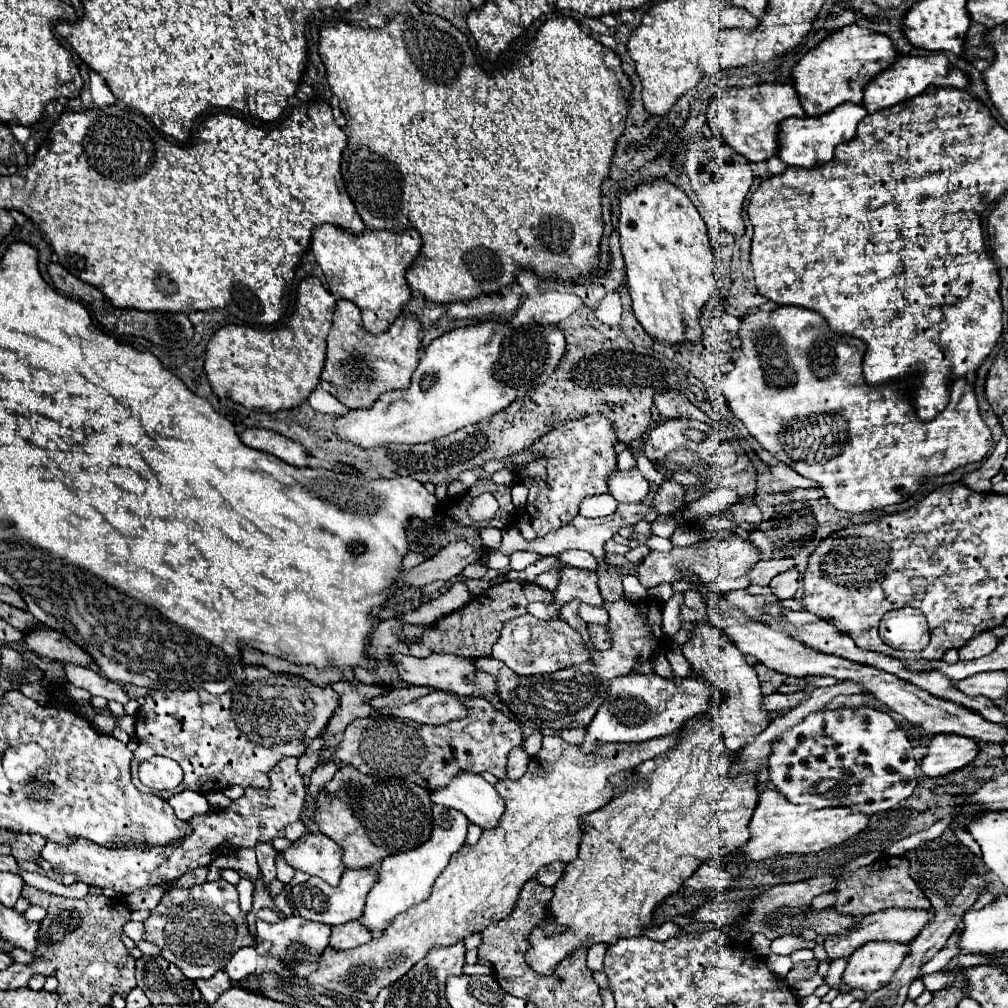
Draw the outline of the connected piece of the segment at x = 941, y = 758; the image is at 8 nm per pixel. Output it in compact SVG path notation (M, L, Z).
M935 735L927 741L927 755L921 761L921 771L927 777L943 777L975 761L979 743L961 735Z

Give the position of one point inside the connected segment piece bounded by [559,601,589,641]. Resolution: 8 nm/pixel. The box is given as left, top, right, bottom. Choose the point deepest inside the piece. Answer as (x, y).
(569, 614)

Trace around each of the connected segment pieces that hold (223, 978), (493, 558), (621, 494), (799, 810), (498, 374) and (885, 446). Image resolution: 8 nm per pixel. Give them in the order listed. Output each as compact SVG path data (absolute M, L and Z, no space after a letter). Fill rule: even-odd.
M217 971L217 973L215 973L213 977L209 977L209 979L195 981L195 985L197 985L197 989L201 991L201 997L203 997L207 1003L215 1003L217 997L219 997L223 991L227 991L227 989L233 987L231 979L229 979L223 971Z
M492 552L489 556L486 566L495 570L503 570L509 566L509 556L501 552Z
M637 467L631 471L613 471L607 485L619 503L641 503L649 493L649 483Z
M765 789L759 795L759 803L749 823L749 831L753 837L741 847L741 851L745 857L753 861L761 861L773 855L819 853L823 849L837 847L849 837L861 833L863 829L867 829L867 823L869 823L869 815L863 815L857 809L849 809L849 807L815 809L809 805L793 805L785 797L781 797L781 793Z
M485 319L437 337L421 355L411 385L379 397L371 409L339 417L335 433L365 449L389 443L427 443L509 407L531 387L545 383L565 355L565 335L555 325L511 325Z
M777 307L775 311L755 311L741 319L739 357L731 373L721 379L721 393L731 413L743 421L749 433L777 461L789 465L803 477L819 483L827 501L839 511L863 513L897 505L909 499L919 485L937 475L955 471L971 463L981 463L993 447L991 431L983 423L975 389L969 379L957 379L951 385L951 401L933 421L921 421L907 395L907 383L887 383L869 387L863 379L863 355L867 345L851 335L833 333L827 321L805 307Z

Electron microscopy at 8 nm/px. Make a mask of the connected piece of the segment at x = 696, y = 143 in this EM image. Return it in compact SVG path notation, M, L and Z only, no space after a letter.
M693 135L687 139L687 151L683 157L683 169L689 177L691 191L703 203L711 217L719 221L719 225L731 235L743 235L743 203L753 185L753 171L745 157L737 155L723 139L719 137L701 137Z

